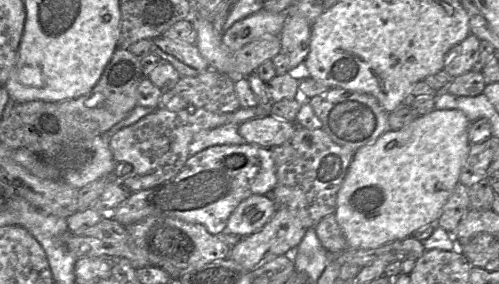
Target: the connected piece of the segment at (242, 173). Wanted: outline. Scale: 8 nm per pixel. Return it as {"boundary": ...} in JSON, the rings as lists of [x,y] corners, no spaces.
{"boundary":[[[249,143],[216,145],[189,156],[184,167],[169,180],[152,188],[130,193],[113,211],[103,212],[103,217],[112,218],[125,227],[148,216],[173,217],[201,224],[211,234],[218,235],[226,231],[229,216],[243,200],[254,194],[269,195],[276,183],[276,165],[271,149]]]}

